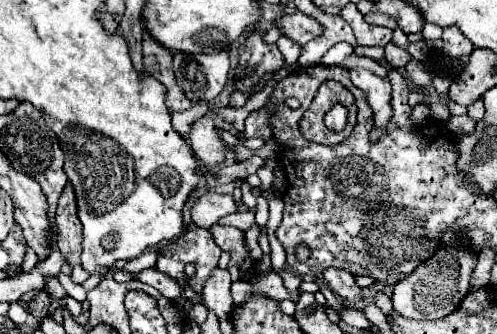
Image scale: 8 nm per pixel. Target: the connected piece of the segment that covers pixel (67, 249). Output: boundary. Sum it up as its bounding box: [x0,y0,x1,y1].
[55,184,89,284]

